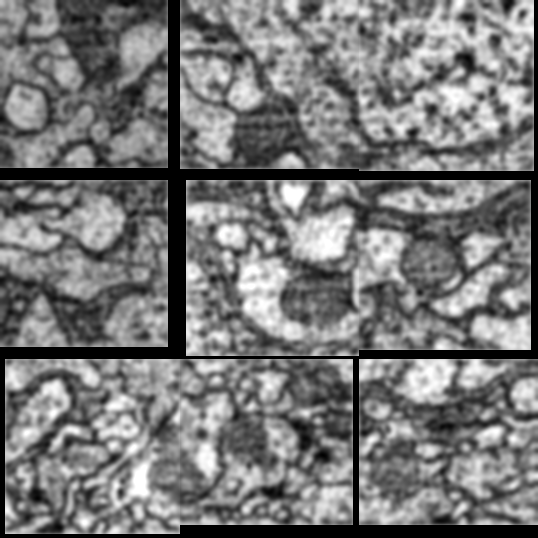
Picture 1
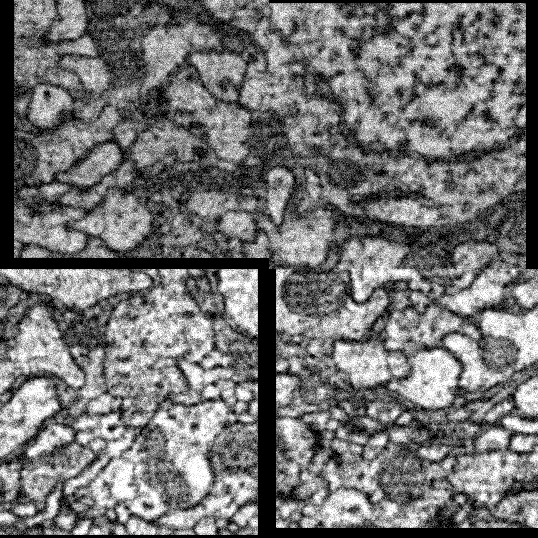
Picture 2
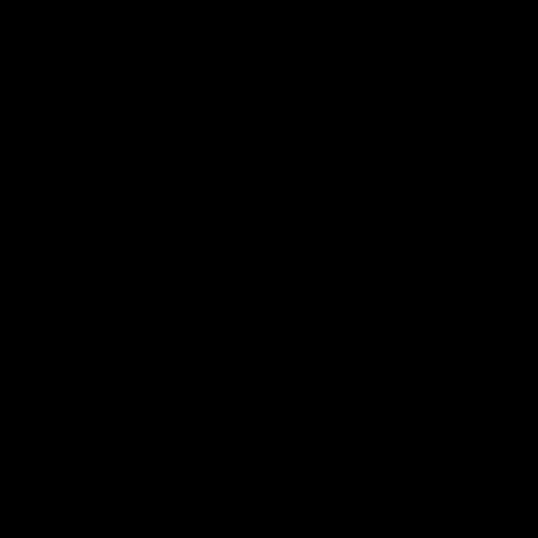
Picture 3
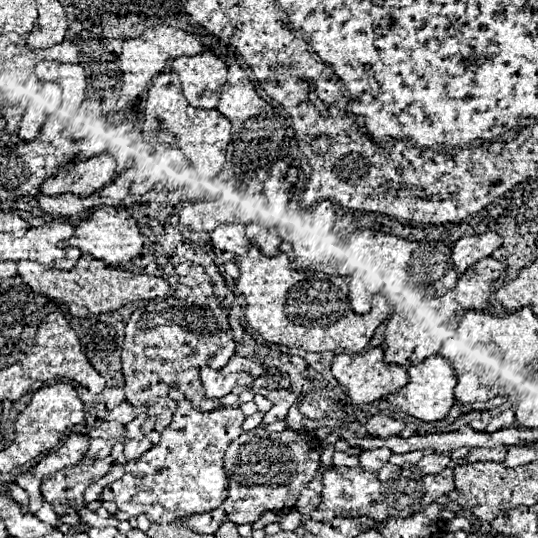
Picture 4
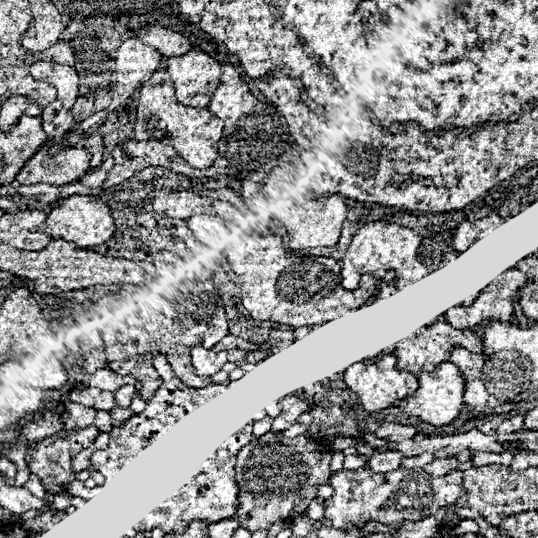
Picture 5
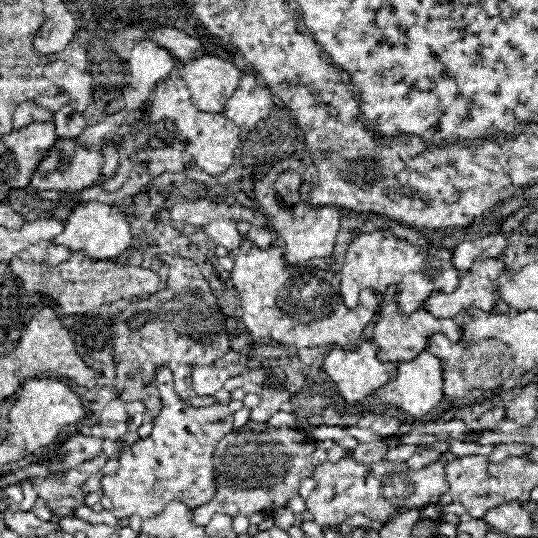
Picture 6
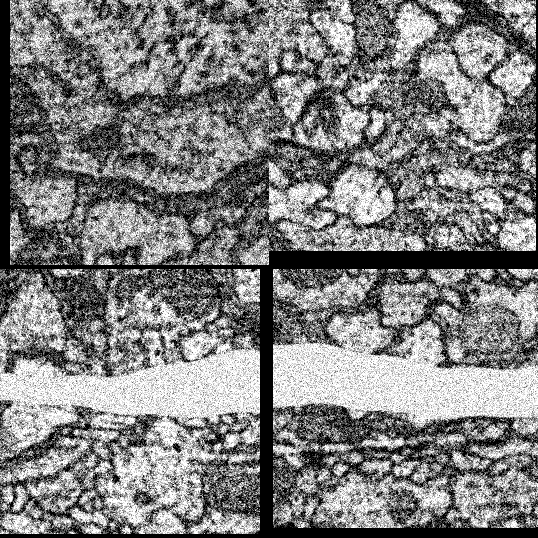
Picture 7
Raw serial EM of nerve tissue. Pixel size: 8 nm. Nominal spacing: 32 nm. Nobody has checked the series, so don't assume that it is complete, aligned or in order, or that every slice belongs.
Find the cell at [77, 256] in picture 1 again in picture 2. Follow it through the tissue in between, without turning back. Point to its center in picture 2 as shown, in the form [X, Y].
[74, 283]

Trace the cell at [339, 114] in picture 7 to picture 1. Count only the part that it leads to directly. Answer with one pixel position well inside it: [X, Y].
[81, 159]

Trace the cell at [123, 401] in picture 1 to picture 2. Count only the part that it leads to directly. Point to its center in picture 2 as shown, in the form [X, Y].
[106, 404]

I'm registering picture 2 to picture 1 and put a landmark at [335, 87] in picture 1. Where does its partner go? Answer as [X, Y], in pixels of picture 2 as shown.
[322, 100]

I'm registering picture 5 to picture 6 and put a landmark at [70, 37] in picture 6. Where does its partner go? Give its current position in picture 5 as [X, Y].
[57, 35]

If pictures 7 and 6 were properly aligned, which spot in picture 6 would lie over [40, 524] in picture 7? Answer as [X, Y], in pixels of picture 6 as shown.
[49, 525]

